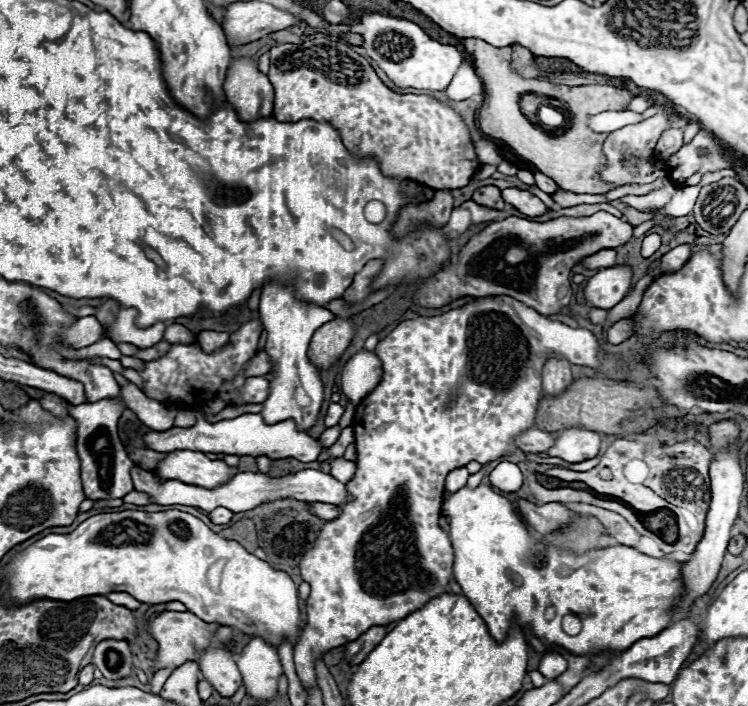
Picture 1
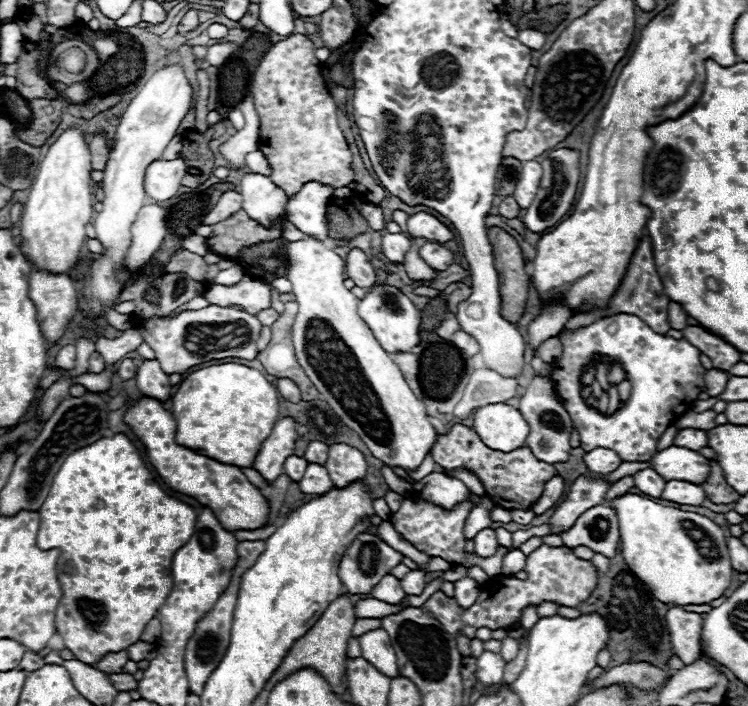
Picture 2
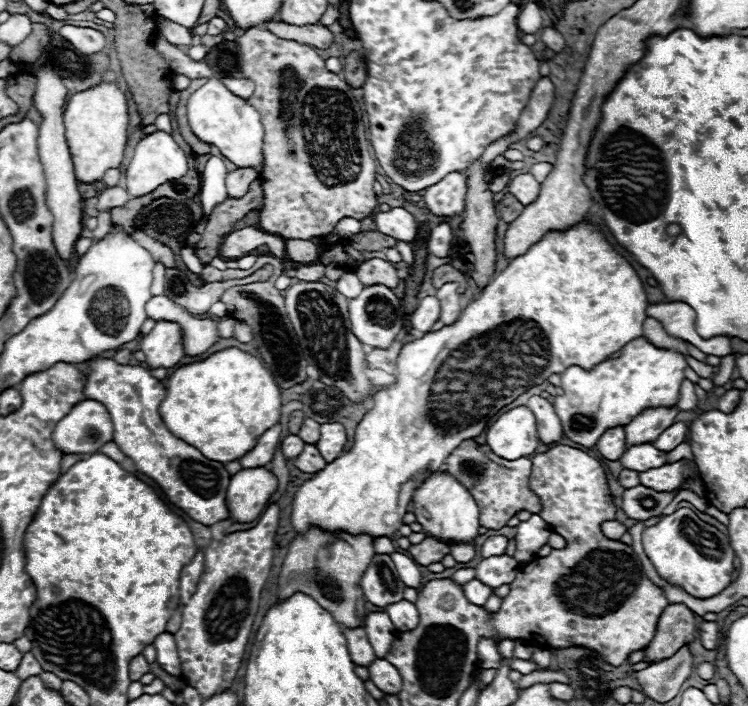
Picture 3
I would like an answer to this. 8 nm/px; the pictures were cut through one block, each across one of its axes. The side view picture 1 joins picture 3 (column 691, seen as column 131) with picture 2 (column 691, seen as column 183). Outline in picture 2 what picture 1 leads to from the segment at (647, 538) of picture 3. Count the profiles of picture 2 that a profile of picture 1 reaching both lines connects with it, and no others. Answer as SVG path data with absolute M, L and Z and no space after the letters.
M626 494L622 498L616 498L610 502L612 508L618 512L620 522L620 544L622 554L630 570L640 578L646 586L650 586L652 596L664 604L708 604L724 594L724 590L730 586L732 580L732 564L728 558L728 546L724 530L714 524L710 518L696 514L696 512L684 512L672 506L660 506L648 498Z

